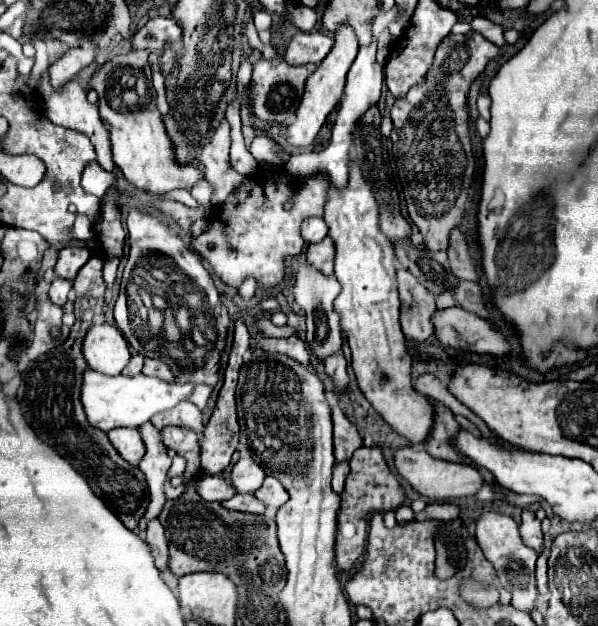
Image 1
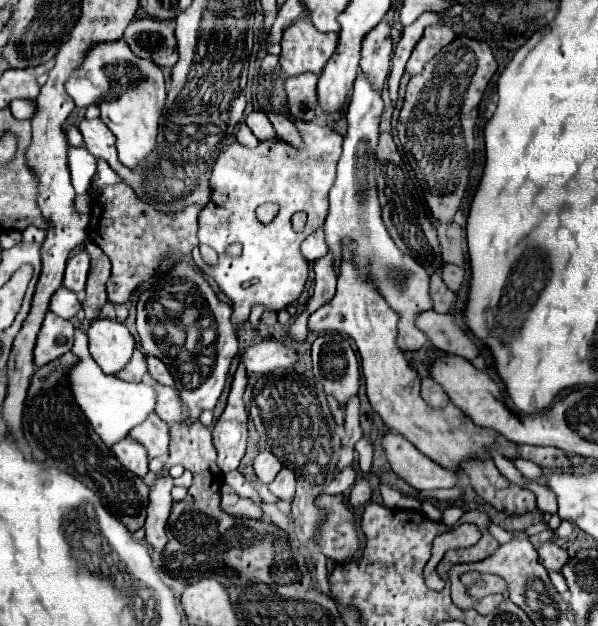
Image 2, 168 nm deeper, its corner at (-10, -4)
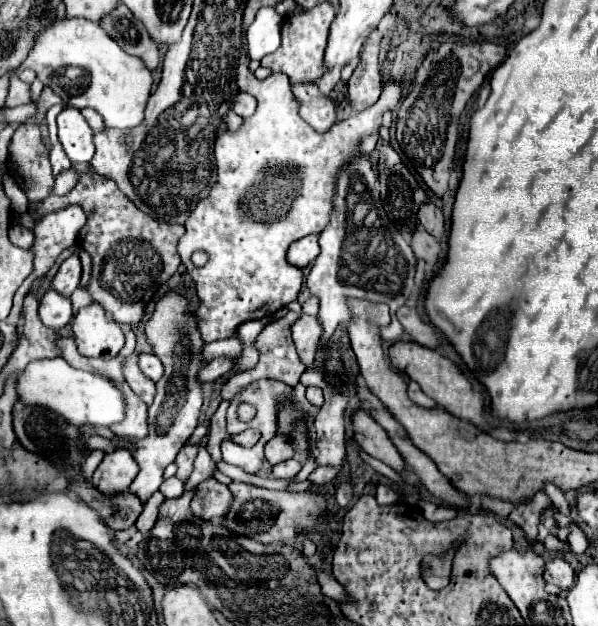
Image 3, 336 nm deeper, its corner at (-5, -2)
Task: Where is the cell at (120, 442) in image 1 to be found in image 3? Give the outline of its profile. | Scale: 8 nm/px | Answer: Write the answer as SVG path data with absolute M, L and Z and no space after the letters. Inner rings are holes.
M116 450L106 454L100 466L92 476L94 488L98 488L106 496L114 496L124 492L138 474L138 464L126 450Z

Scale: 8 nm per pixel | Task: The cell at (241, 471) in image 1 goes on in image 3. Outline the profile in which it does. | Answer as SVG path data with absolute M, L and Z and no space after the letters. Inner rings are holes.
M278 434L278 436L274 436L274 438L266 444L266 460L268 460L270 466L288 460L288 458L292 458L294 454L296 454L296 452L294 452L294 440L292 440L290 436Z

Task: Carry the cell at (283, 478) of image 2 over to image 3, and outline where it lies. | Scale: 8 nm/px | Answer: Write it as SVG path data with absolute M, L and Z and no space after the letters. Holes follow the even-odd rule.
M290 458L290 460L286 460L286 462L276 464L276 466L272 468L272 472L274 472L276 478L294 478L294 476L300 472L300 468L302 468L300 460Z

